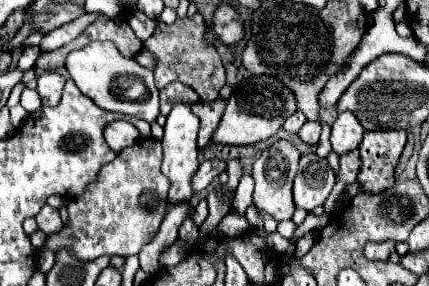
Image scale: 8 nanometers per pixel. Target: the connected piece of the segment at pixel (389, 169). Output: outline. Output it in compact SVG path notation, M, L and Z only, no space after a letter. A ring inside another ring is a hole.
M376 130L366 132L360 142L360 192L380 194L390 188L396 178L394 170L406 146L406 130Z

